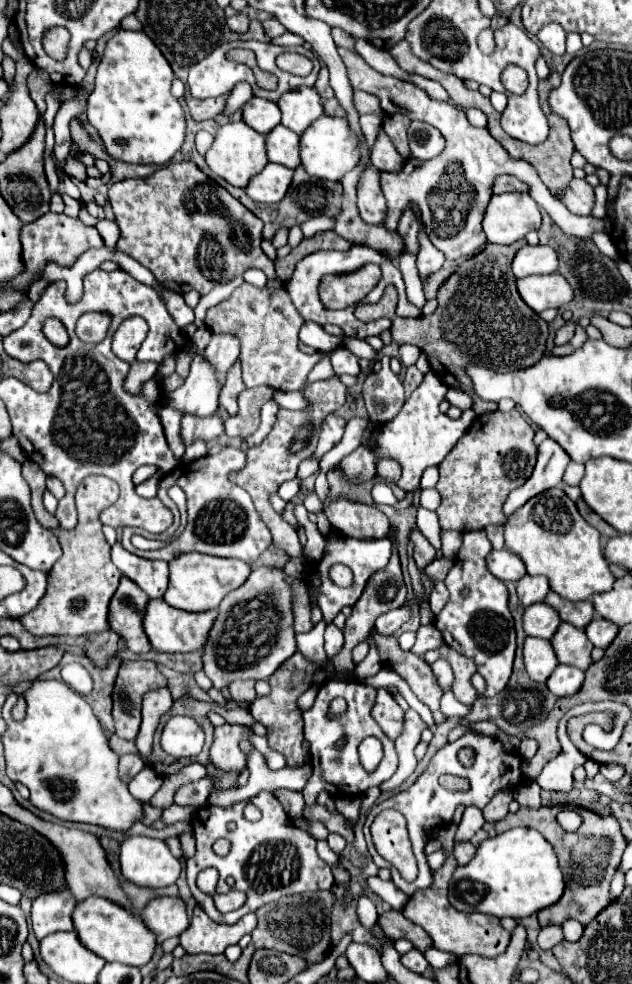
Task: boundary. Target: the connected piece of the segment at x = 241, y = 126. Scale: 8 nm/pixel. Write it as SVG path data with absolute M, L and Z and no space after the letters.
M232 122L226 124L218 130L216 140L212 144L212 148L206 152L206 162L210 166L210 170L218 176L222 176L226 182L230 182L232 186L238 188L246 188L250 178L260 174L262 168L268 164L268 156L266 156L266 138L262 134L258 134L256 130L252 130L248 124L244 122Z

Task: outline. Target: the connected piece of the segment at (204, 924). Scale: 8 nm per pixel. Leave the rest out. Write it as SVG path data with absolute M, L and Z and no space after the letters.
M196 906L190 928L180 936L180 946L188 954L224 954L230 944L236 944L244 934L250 934L256 924L258 920L254 914L246 914L234 926L216 924L214 920L208 920L200 906Z

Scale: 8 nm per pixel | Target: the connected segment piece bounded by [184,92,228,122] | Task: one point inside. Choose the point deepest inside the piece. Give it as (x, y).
(200, 110)

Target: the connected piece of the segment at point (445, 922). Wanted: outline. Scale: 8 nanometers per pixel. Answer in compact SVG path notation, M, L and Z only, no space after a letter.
M444 826L438 832L438 840L442 842L442 848L448 850L448 860L444 862L444 866L440 870L434 872L434 884L432 888L424 888L418 890L408 904L404 906L402 914L412 920L414 924L420 924L428 936L434 942L434 948L444 950L444 952L452 952L456 956L464 956L464 954L480 954L480 956L498 956L500 952L504 952L504 948L508 946L510 940L510 932L504 930L500 926L500 920L496 916L486 916L486 914L466 914L460 912L456 908L452 908L452 904L448 902L448 882L456 870L456 858L452 854L452 844L454 844L454 834L456 834L456 826Z

